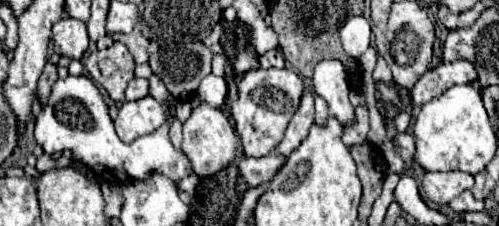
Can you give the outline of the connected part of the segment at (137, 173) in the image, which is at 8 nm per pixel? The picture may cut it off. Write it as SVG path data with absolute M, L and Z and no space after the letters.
M68 76L54 84L52 94L42 108L42 114L36 118L34 136L44 152L54 154L62 150L72 150L76 160L84 162L88 168L94 170L100 180L106 180L110 184L144 180L156 172L164 174L172 182L194 174L188 156L172 146L168 136L168 124L162 124L156 132L124 144L114 130L114 122L108 114L108 106L98 86L86 76Z

